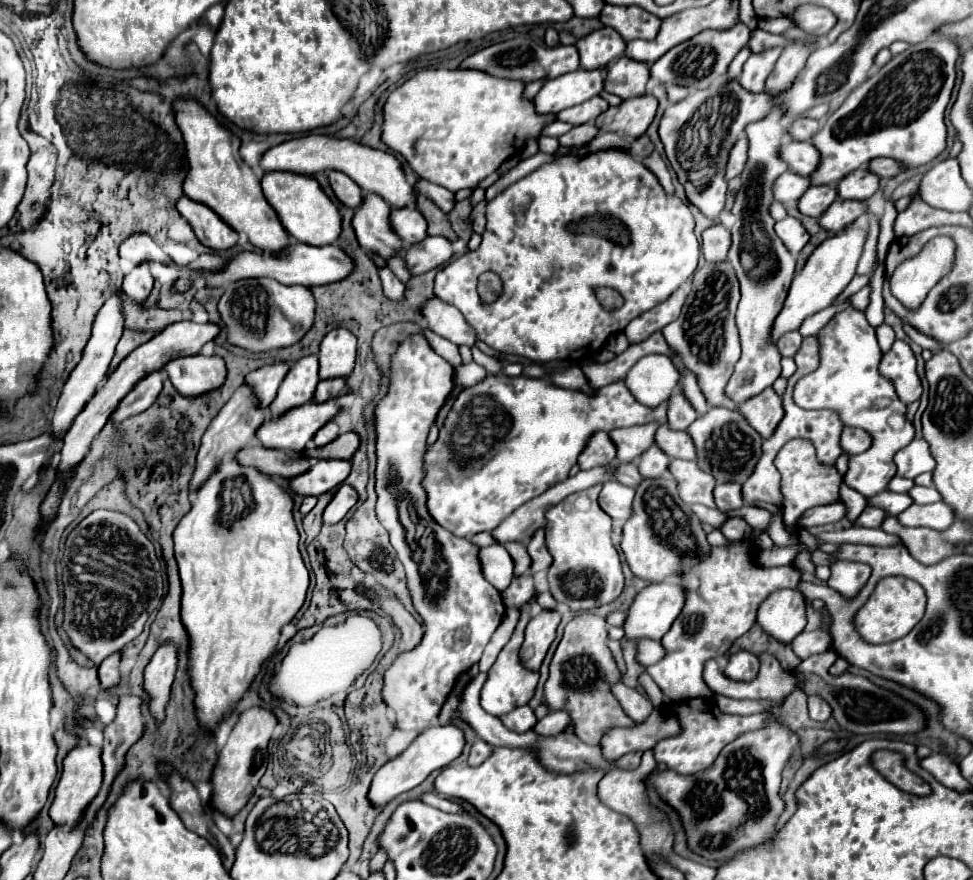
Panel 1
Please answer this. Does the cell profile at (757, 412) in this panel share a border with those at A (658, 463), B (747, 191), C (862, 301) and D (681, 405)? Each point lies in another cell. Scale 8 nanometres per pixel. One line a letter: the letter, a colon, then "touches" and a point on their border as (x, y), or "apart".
A: apart
B: touches (755, 394)
C: apart
D: apart

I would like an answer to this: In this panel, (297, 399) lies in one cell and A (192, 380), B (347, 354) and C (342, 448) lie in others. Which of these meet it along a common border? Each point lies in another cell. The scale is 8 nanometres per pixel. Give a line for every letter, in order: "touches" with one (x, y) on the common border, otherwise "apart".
A: apart
B: touches (318, 367)
C: apart

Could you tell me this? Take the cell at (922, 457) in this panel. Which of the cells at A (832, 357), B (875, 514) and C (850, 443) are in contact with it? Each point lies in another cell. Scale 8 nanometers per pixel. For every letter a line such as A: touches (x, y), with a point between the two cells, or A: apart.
A: touches (897, 452)
B: apart
C: apart

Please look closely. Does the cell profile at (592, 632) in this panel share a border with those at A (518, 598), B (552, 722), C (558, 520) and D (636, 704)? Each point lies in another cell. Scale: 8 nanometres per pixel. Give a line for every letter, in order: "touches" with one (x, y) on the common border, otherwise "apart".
A: apart
B: touches (565, 711)
C: touches (587, 611)
D: touches (618, 700)

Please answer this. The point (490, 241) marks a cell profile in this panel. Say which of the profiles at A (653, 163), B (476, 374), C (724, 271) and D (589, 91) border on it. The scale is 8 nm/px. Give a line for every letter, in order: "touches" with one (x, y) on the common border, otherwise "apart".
A: touches (656, 177)
B: apart
C: touches (692, 275)
D: apart

